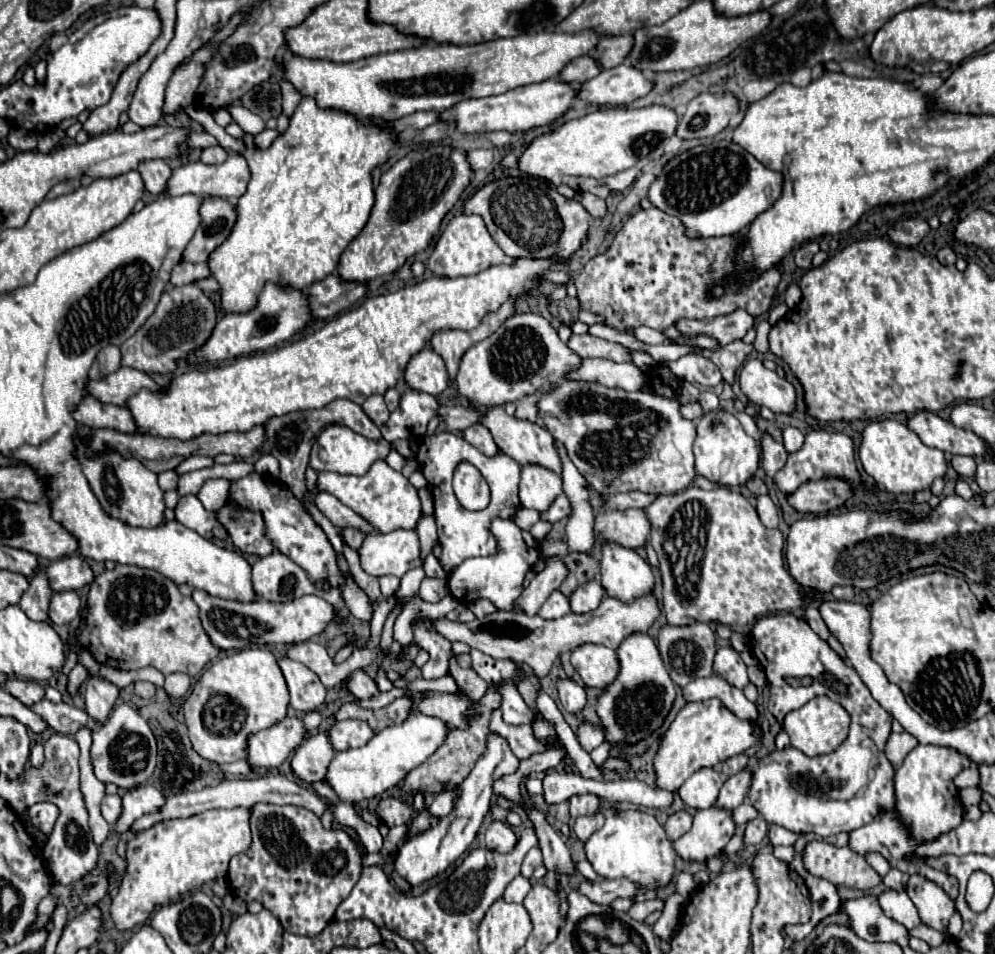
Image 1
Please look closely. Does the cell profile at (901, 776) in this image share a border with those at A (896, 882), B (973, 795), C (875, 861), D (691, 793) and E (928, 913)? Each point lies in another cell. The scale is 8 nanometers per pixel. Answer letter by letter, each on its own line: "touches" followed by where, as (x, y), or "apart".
A: touches (900, 871)
B: touches (960, 799)
C: touches (881, 855)
D: apart
E: touches (934, 881)

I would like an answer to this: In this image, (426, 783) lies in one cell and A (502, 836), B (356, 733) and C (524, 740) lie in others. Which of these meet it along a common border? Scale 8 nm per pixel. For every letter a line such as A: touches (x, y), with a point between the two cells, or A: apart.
A: apart
B: apart
C: touches (488, 725)

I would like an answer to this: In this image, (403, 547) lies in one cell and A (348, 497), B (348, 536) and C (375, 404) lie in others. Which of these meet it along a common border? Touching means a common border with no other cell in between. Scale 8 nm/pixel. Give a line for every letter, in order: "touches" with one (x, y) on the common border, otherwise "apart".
A: touches (393, 530)
B: touches (363, 542)
C: apart

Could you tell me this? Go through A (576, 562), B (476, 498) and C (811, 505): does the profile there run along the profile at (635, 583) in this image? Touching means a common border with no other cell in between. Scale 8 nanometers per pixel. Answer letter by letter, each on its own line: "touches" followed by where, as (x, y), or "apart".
A: touches (598, 565)
B: apart
C: apart

